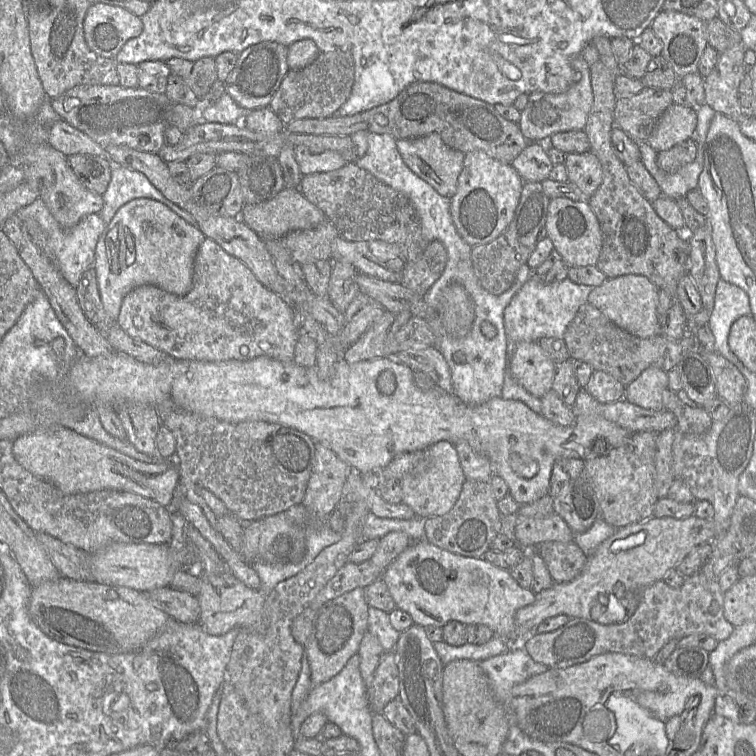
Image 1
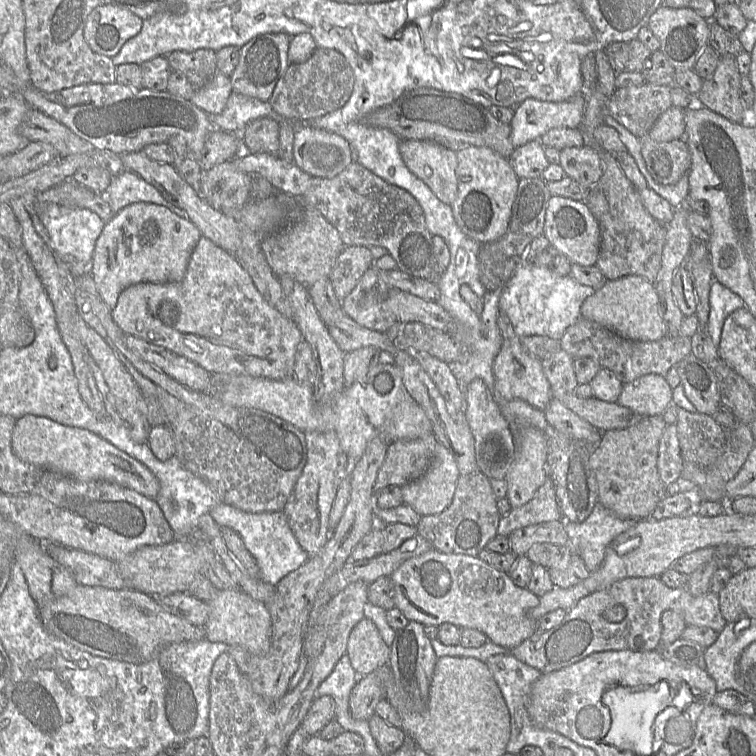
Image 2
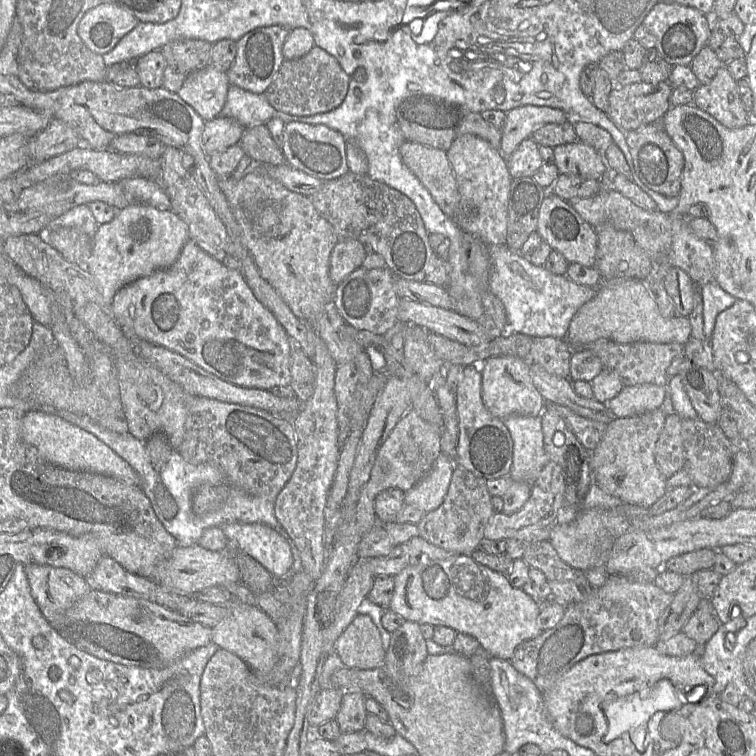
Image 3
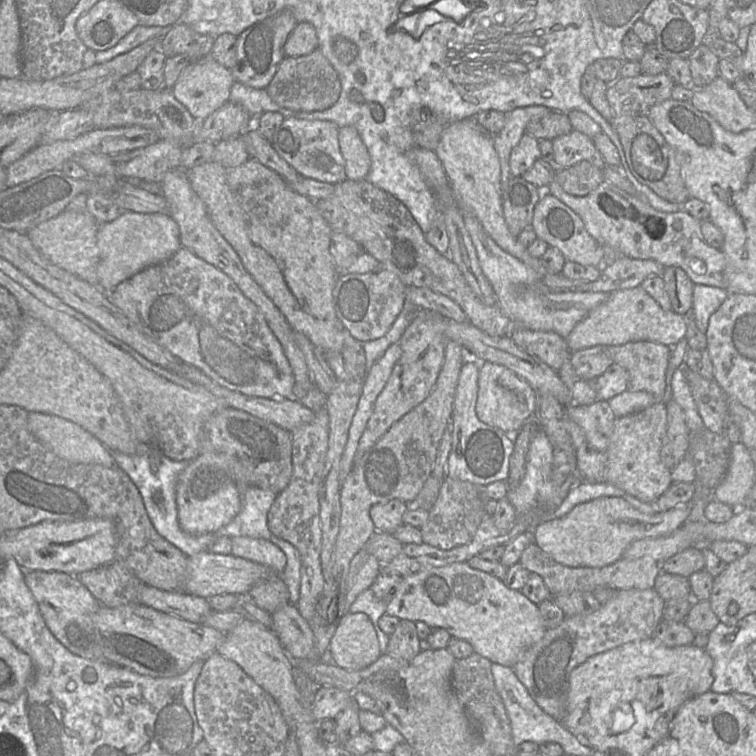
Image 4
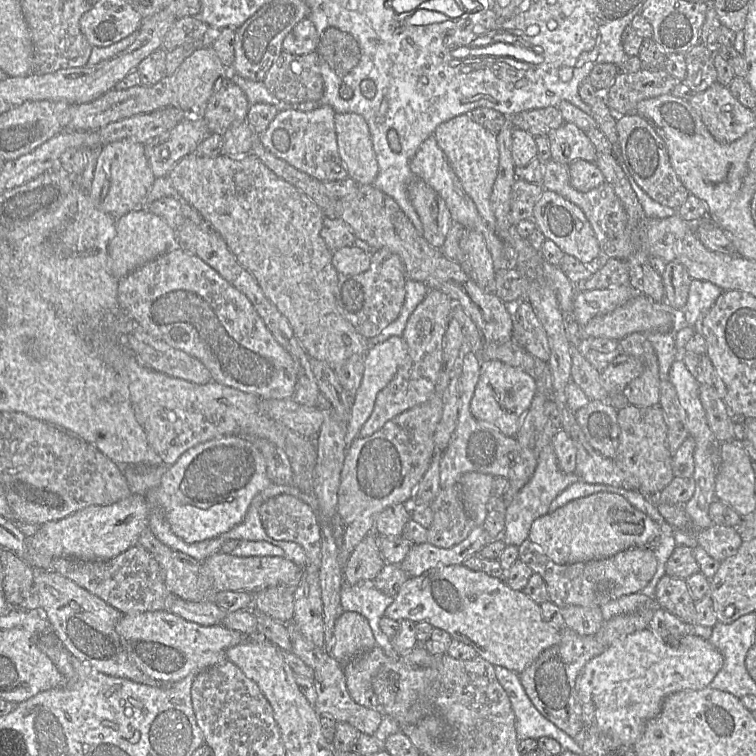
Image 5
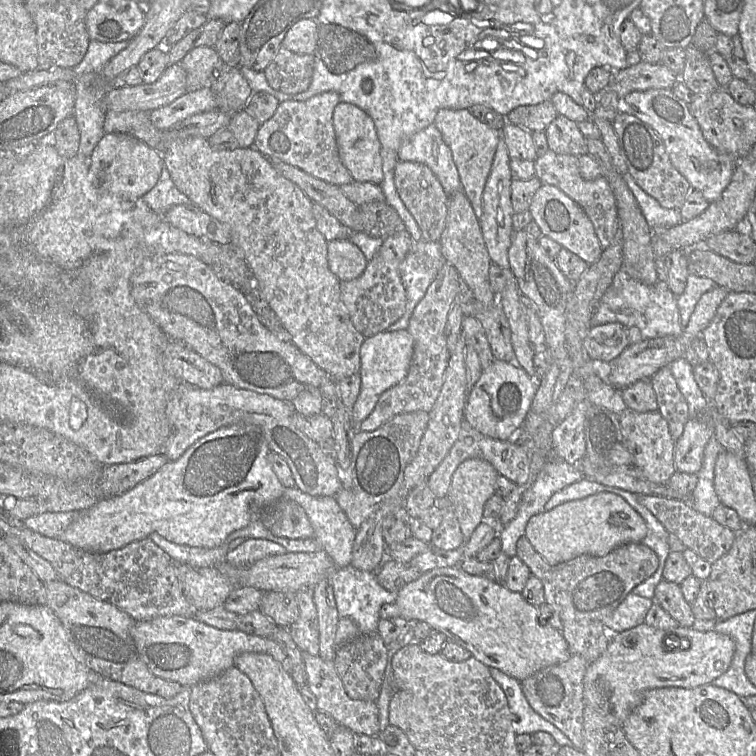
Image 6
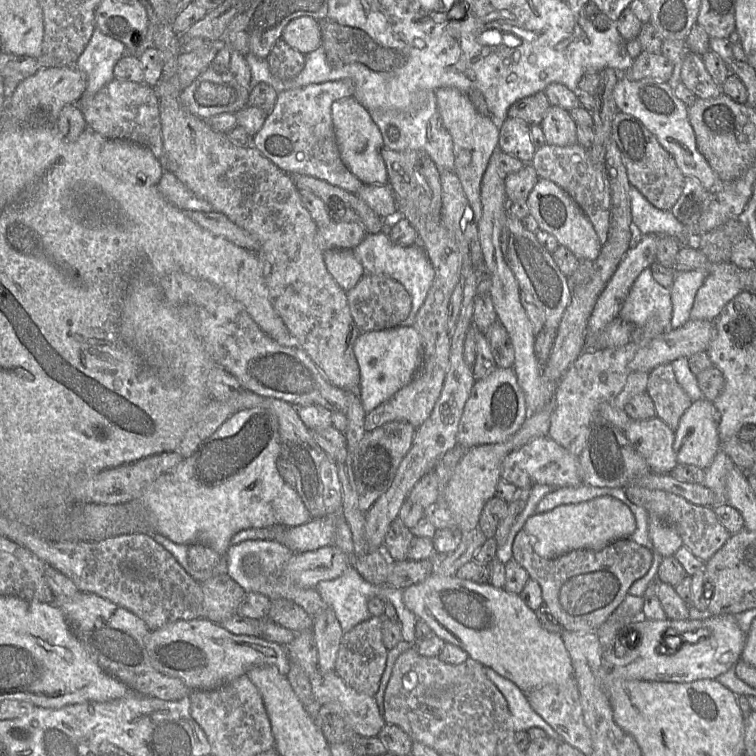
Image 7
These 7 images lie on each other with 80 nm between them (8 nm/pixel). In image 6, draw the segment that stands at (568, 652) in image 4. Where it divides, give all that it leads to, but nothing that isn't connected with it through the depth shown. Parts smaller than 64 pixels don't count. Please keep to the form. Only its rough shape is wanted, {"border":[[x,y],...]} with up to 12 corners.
{"border":[[583,657],[520,682],[531,708],[580,750]]}

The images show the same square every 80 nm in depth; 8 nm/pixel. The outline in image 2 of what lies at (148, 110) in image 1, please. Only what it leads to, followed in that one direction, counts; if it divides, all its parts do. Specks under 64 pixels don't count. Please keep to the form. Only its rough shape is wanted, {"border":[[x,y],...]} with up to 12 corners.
{"border":[[120,83],[21,97],[100,151],[212,130],[190,100]]}

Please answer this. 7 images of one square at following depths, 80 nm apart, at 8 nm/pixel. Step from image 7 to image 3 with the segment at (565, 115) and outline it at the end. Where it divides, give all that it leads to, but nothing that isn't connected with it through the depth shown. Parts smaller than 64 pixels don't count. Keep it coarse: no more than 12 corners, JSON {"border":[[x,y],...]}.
{"border":[[580,140],[556,146],[560,174],[598,181],[608,169],[602,154]]}

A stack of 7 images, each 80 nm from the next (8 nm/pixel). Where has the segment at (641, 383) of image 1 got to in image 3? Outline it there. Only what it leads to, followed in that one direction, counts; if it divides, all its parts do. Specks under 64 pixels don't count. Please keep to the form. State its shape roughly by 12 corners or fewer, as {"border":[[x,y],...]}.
{"border":[[624,386],[604,404],[617,418],[660,409],[667,386]]}

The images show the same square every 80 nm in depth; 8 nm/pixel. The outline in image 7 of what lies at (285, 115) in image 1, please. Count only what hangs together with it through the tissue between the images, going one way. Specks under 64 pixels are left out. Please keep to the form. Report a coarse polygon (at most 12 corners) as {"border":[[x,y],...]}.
{"border":[[280,38],[268,58],[270,73],[287,81],[305,66],[305,55]]}

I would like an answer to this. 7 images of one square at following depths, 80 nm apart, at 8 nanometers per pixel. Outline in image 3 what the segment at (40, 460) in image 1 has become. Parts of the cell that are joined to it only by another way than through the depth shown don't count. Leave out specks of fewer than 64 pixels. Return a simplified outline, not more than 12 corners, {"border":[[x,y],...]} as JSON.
{"border":[[25,411],[21,433],[51,464],[139,486],[139,475],[95,435]]}

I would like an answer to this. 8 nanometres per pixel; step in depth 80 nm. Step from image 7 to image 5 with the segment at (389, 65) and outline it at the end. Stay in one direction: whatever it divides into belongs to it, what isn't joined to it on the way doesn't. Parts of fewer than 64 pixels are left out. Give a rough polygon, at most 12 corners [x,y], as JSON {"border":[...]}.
{"border":[[327,28],[316,51],[337,75],[362,57],[348,32]]}

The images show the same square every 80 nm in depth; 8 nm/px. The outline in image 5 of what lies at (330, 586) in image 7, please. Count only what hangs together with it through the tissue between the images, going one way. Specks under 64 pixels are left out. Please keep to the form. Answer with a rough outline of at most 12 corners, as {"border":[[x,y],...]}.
{"border":[[371,580],[344,583],[342,612],[356,612],[369,622],[377,645],[393,653],[392,641],[379,622],[392,596],[378,591]]}

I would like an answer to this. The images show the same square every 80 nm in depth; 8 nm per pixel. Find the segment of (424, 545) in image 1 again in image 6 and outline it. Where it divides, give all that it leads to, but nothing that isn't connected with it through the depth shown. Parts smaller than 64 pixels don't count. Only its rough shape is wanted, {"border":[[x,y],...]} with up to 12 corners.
{"border":[[433,569],[384,619],[426,622],[519,682],[571,656],[505,584]]}

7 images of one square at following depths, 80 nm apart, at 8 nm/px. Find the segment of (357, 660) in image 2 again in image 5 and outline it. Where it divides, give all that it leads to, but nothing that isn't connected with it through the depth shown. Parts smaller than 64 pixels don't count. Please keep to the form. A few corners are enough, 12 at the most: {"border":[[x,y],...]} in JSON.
{"border":[[342,612],[330,655],[344,664],[377,645],[368,620]]}

